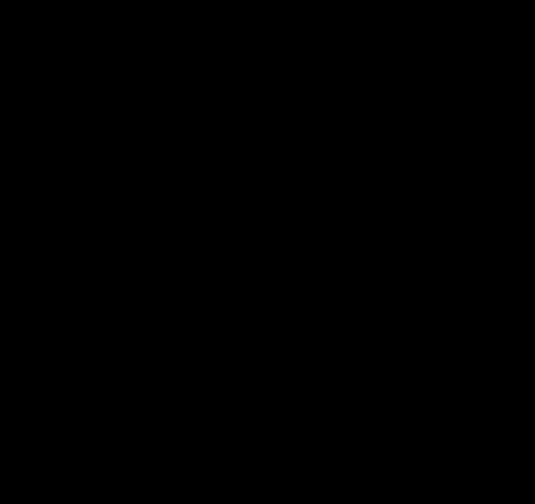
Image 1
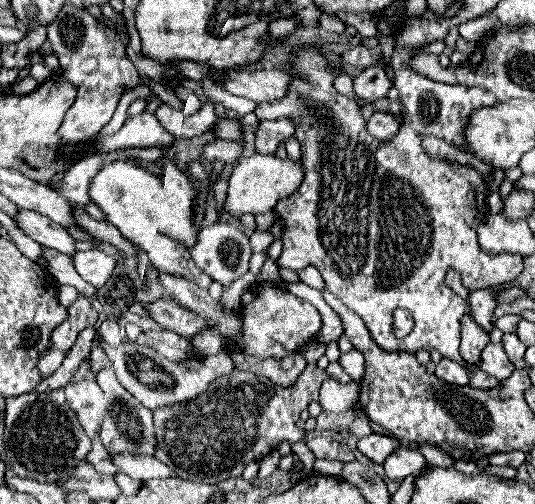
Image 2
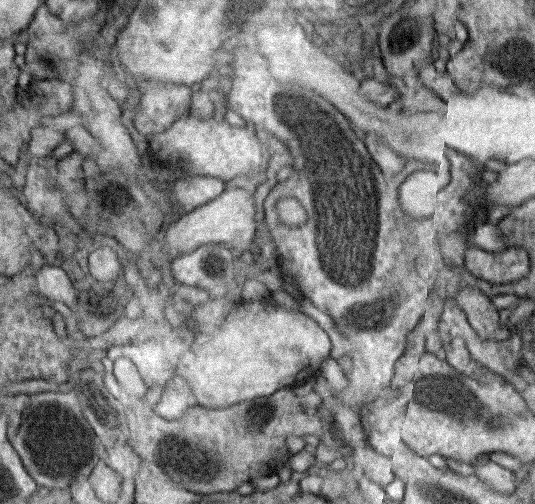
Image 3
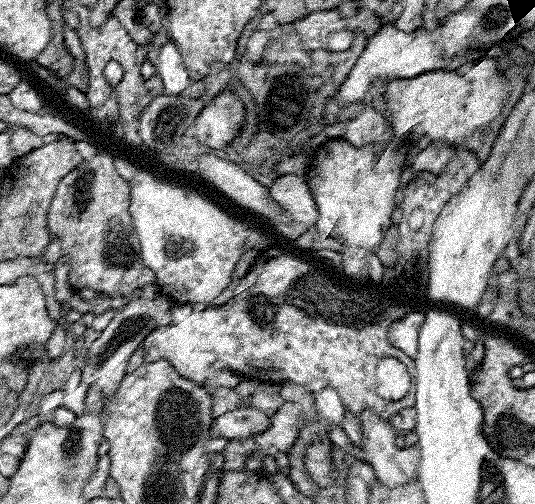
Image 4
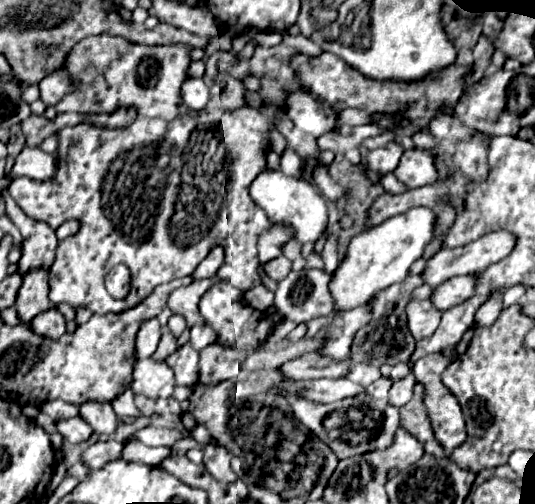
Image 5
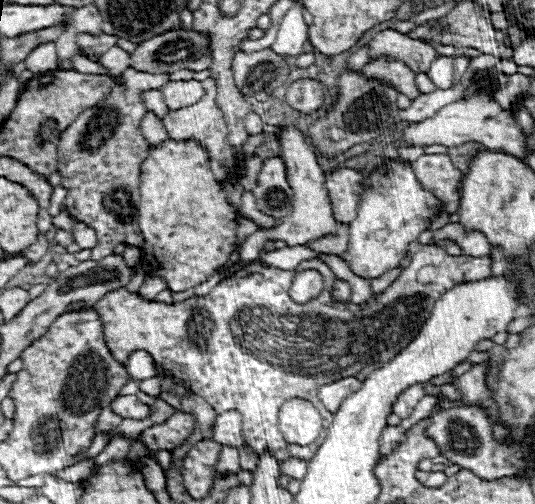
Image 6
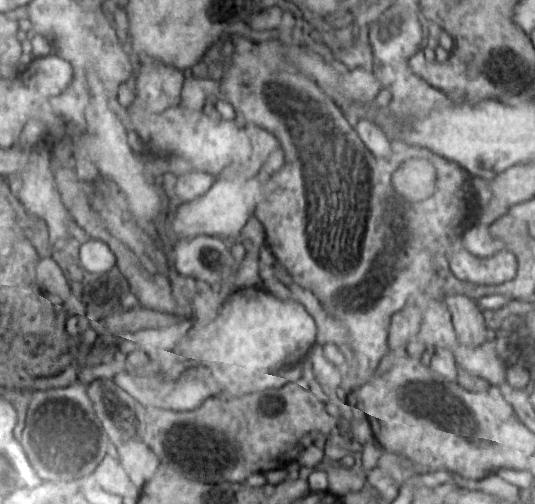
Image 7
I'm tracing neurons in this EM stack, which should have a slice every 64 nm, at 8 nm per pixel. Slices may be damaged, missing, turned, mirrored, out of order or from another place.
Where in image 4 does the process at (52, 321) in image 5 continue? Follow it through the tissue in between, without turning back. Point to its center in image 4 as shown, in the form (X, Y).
(237, 426)

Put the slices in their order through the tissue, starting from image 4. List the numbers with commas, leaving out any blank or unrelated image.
4, 6, 3, 7, 2, 5

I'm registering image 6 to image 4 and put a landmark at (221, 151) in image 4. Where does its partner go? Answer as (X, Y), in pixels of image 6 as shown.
(302, 120)

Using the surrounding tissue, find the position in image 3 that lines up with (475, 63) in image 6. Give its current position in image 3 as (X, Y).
(29, 108)

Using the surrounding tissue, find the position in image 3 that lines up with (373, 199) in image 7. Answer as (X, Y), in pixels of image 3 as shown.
(381, 212)

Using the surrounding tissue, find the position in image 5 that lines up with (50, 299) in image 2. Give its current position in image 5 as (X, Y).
(463, 364)

